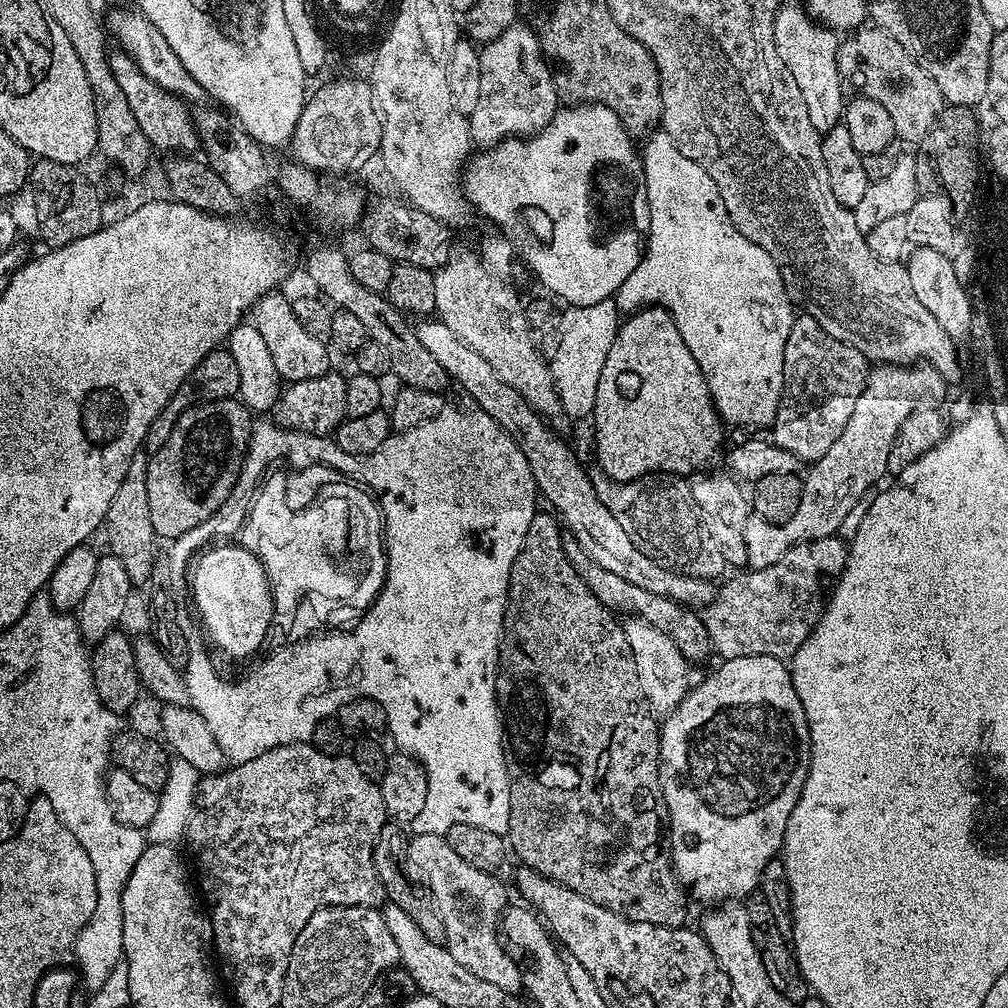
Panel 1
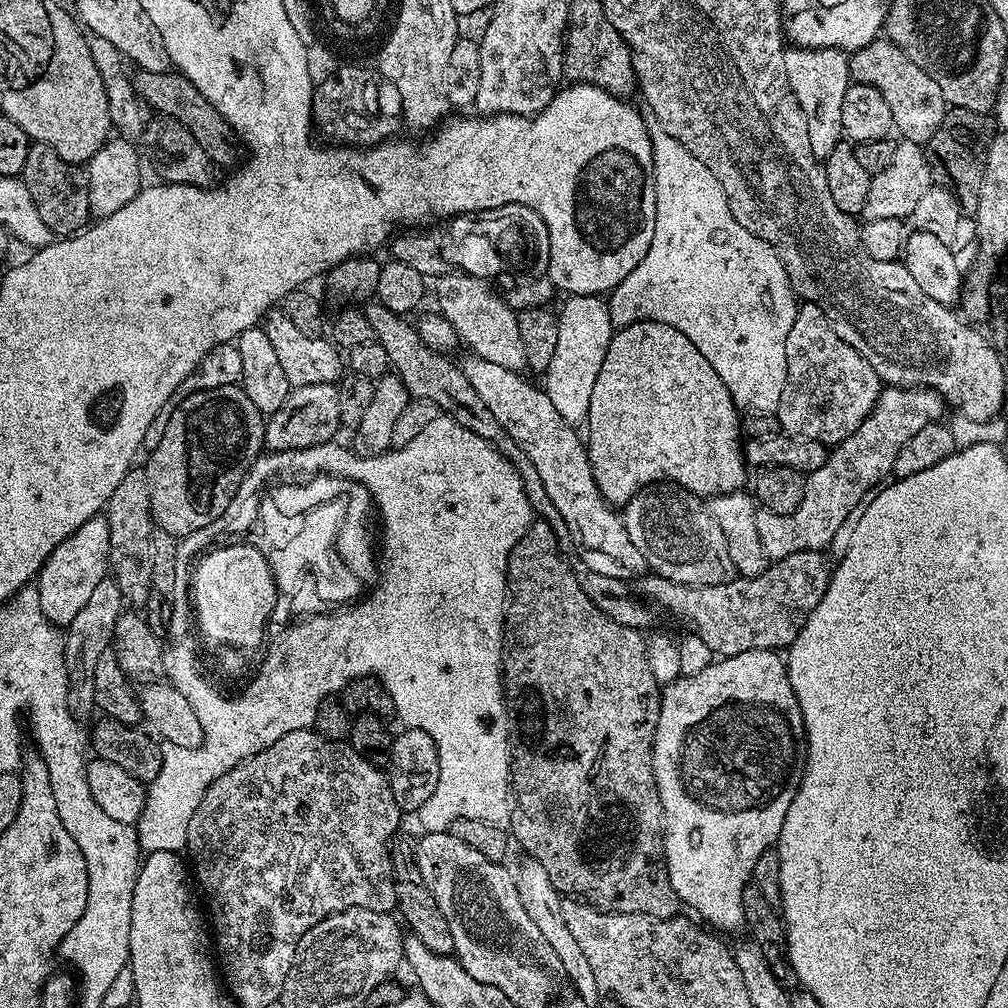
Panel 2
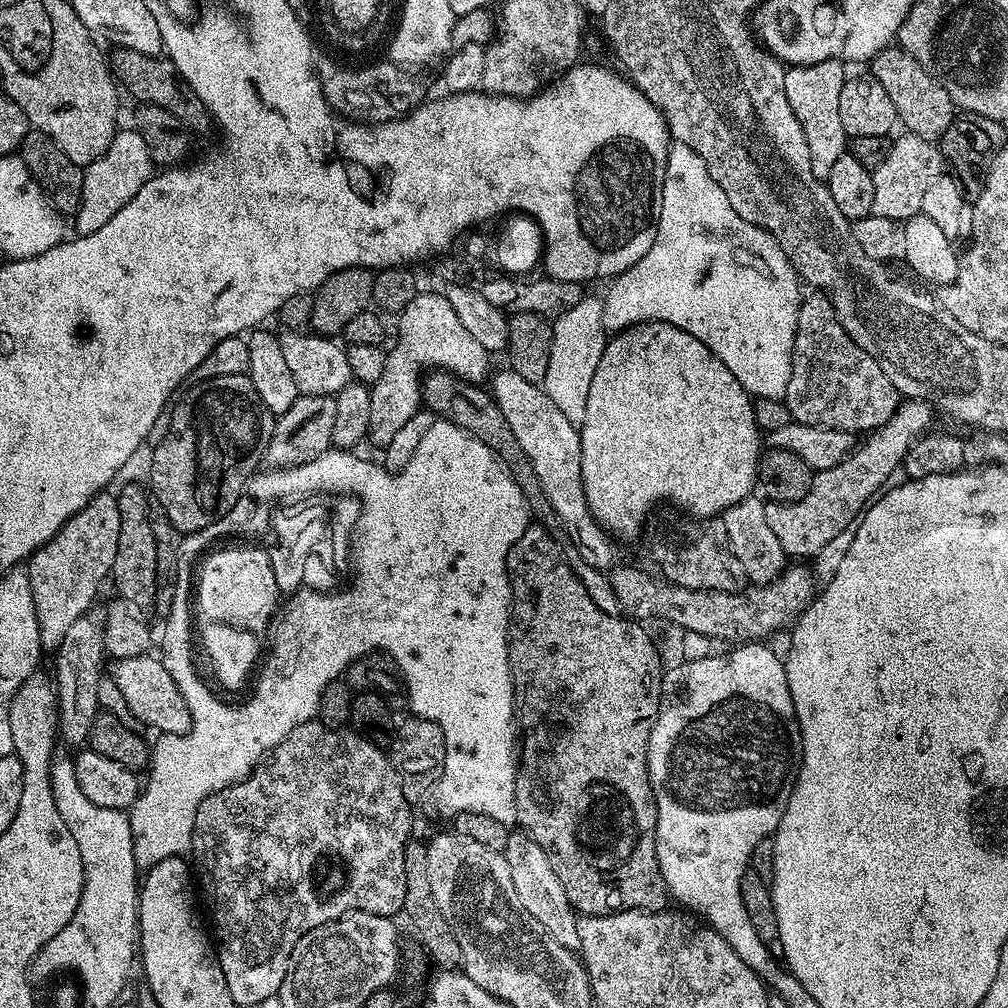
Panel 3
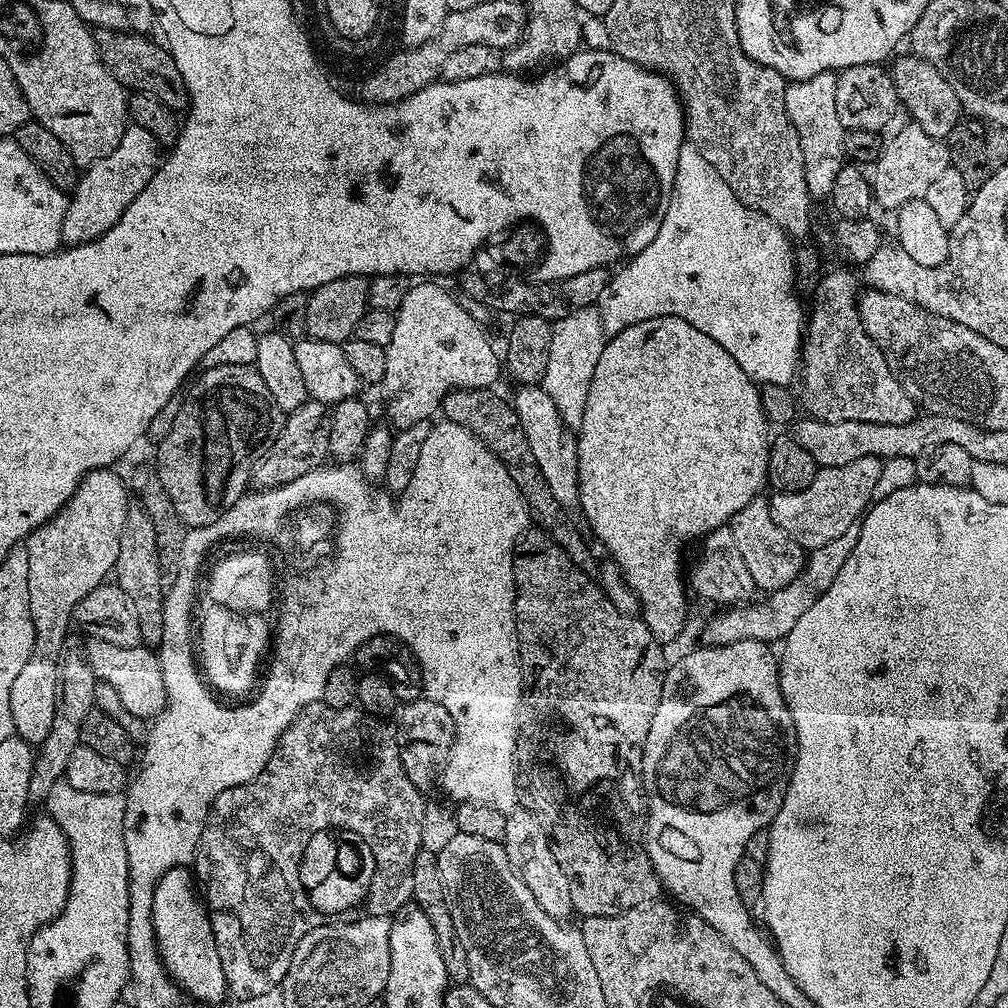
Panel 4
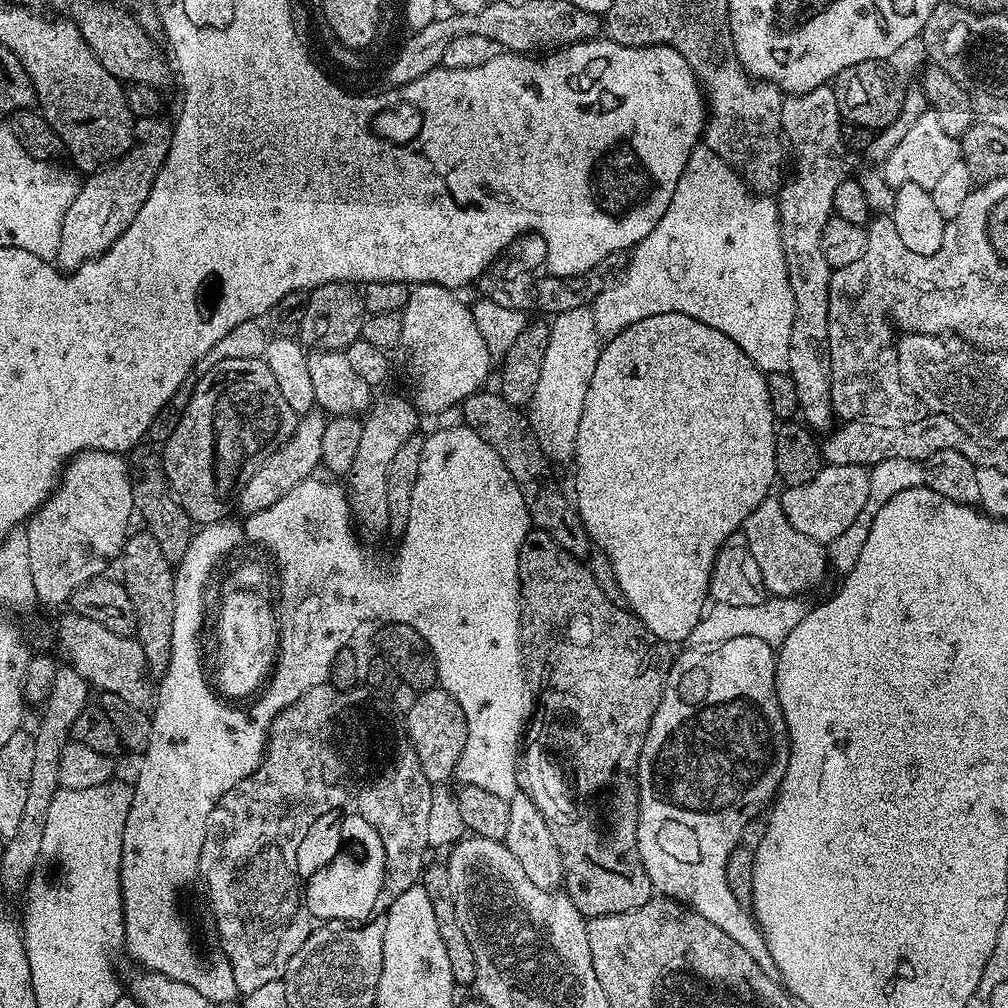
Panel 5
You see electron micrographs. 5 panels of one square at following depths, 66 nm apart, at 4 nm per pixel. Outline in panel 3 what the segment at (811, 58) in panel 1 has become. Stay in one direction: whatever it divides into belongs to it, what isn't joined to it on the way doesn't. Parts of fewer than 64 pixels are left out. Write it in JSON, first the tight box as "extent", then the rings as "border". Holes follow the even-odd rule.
{"extent":[784,60,846,181],"border":[[[827,60],[817,64],[798,64],[789,67],[784,74],[786,102],[790,102],[790,110],[794,110],[802,126],[802,134],[806,134],[806,146],[810,146],[814,174],[823,181],[828,179],[830,166],[834,166],[834,162],[838,162],[846,150],[842,118],[838,115],[838,97],[842,95],[846,79],[844,68],[845,65],[839,60]]]}

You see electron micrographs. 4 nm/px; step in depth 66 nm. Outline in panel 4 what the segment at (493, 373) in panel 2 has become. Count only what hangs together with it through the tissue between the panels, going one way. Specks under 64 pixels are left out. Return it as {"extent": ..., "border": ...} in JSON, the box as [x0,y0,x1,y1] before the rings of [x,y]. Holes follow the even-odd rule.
{"extent":[510,384,580,509],"border":[[[525,384],[515,390],[517,391],[516,397],[511,397],[510,403],[522,422],[526,442],[530,442],[530,452],[534,454],[534,462],[538,462],[542,470],[542,478],[546,478],[546,486],[550,486],[550,494],[554,494],[554,498],[558,498],[558,502],[564,508],[575,509],[580,498],[575,439],[566,431],[558,414],[558,408],[554,406],[554,400],[550,398],[545,388]]]}

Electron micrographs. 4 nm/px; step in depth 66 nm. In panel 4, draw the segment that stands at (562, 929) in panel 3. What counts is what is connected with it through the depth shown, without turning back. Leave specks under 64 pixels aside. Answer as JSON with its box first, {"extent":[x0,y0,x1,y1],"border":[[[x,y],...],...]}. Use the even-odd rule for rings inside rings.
{"extent":[502,806,574,921],"border":[[[517,806],[517,808],[506,815],[506,834],[502,841],[508,861],[526,882],[530,894],[550,914],[555,920],[567,921],[568,915],[573,915],[574,909],[570,902],[570,882],[566,882],[566,874],[558,866],[556,856],[552,852],[550,837],[541,824],[539,818],[533,812],[528,811],[527,807]]]}

